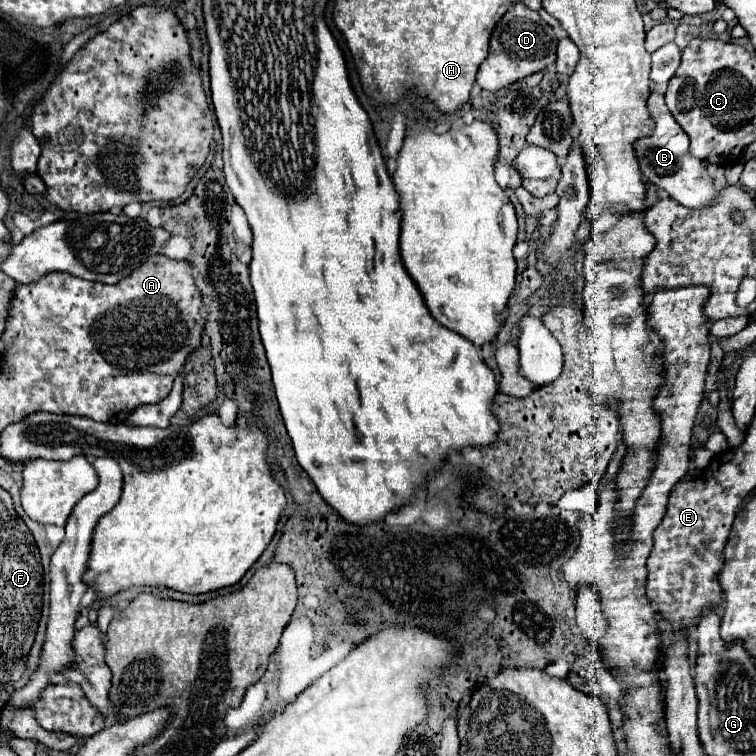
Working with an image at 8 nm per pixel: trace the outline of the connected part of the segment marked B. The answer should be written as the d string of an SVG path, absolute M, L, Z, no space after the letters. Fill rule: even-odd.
M651 92L647 98L647 110L655 124L653 132L649 136L641 136L635 142L635 154L637 154L637 162L639 162L643 176L651 184L663 188L671 198L675 198L679 204L683 204L687 208L707 206L717 196L719 190L713 186L713 182L705 170L705 162L691 156L689 138L687 138L685 130L681 130L681 126L677 126L677 120L673 118L673 114L669 114L663 94Z

